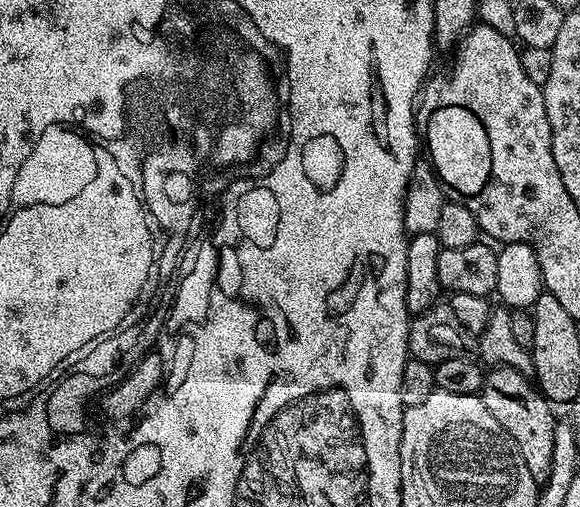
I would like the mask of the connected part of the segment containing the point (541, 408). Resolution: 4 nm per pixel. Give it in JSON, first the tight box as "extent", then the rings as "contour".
{"extent":[479,366,558,480],"contour":[[[493,366],[485,373],[484,386],[479,395],[486,408],[490,408],[490,416],[494,416],[494,420],[506,428],[508,435],[519,446],[522,460],[526,460],[526,468],[530,468],[530,476],[538,480],[547,478],[552,463],[552,437],[558,418],[552,415],[553,403],[541,394],[540,387],[514,368]]]}

